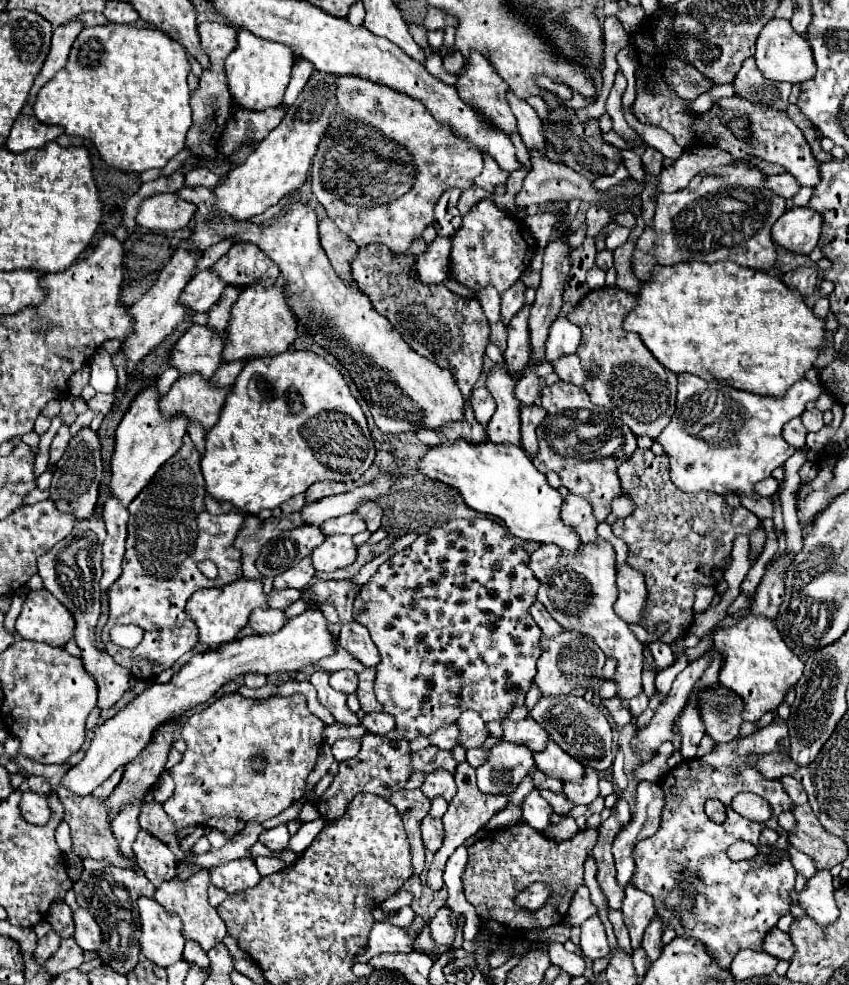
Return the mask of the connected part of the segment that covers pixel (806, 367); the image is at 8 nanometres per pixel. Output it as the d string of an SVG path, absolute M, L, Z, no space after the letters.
M676 263L670 267L656 267L654 269L654 281L644 283L642 291L638 293L638 307L634 311L630 311L630 315L624 319L624 329L634 331L642 337L642 341L646 343L646 347L652 351L652 355L656 355L656 359L660 359L660 363L674 371L674 373L692 373L698 375L700 379L706 381L722 381L734 389L742 389L742 391L750 391L750 393L758 393L758 395L770 395L770 397L784 397L786 391L798 383L800 379L806 377L806 373L812 369L814 361L820 355L820 349L824 345L828 345L828 337L826 337L826 329L824 329L824 319L814 315L812 307L806 305L802 293L798 293L796 289L790 289L782 283L780 277L768 275L764 271L758 269L750 269L750 267L742 267L738 263Z

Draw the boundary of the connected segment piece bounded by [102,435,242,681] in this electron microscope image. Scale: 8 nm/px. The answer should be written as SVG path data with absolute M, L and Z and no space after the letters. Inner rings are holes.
M184 435L184 443L178 449L176 455L172 455L162 469L156 473L154 481L144 487L142 493L128 505L130 509L130 521L128 521L128 539L126 539L126 553L122 561L122 575L118 581L112 583L108 591L110 599L110 617L106 627L102 629L102 641L110 653L110 657L126 667L134 679L140 681L150 681L158 673L170 669L184 653L192 651L194 645L198 643L198 627L186 613L186 603L190 595L202 587L220 587L236 579L236 575L242 573L240 567L240 555L238 551L228 551L234 543L234 535L238 533L238 527L242 527L242 513L228 513L228 515L210 515L206 509L206 489L202 483L202 473L200 473L200 453L196 451L194 441L190 435ZM212 559L218 567L218 577L208 579L200 573L196 567L198 561ZM134 623L144 631L144 639L136 649L124 649L112 643L110 639L110 629L114 625L128 625Z

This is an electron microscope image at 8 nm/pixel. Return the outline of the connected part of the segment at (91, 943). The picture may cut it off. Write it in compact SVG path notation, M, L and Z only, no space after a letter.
M86 909L74 911L74 925L74 939L84 951L96 951L102 947L102 931L96 919Z

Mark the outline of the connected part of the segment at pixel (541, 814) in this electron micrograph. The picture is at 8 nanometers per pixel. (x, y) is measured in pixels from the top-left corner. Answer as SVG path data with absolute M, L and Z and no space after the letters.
M534 789L524 801L522 801L522 815L524 815L524 821L530 823L534 829L538 831L544 831L548 825L550 825L550 817L554 815L554 809L552 805L542 799L538 795L538 791Z

